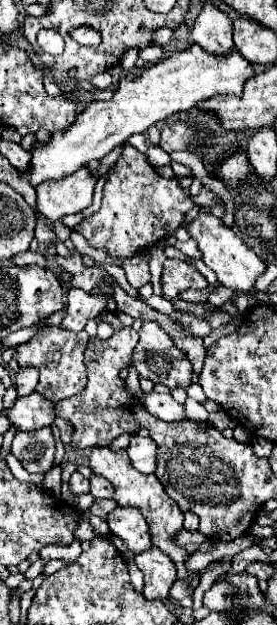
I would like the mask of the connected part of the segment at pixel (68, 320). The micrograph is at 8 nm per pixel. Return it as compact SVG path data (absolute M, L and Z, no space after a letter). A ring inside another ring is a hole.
M69 290L67 292L67 310L65 310L61 328L71 330L71 332L81 332L85 328L87 320L97 318L101 314L105 304L107 304L107 300L101 298L101 294L97 294L97 298L93 298L91 294L85 294L85 290Z

